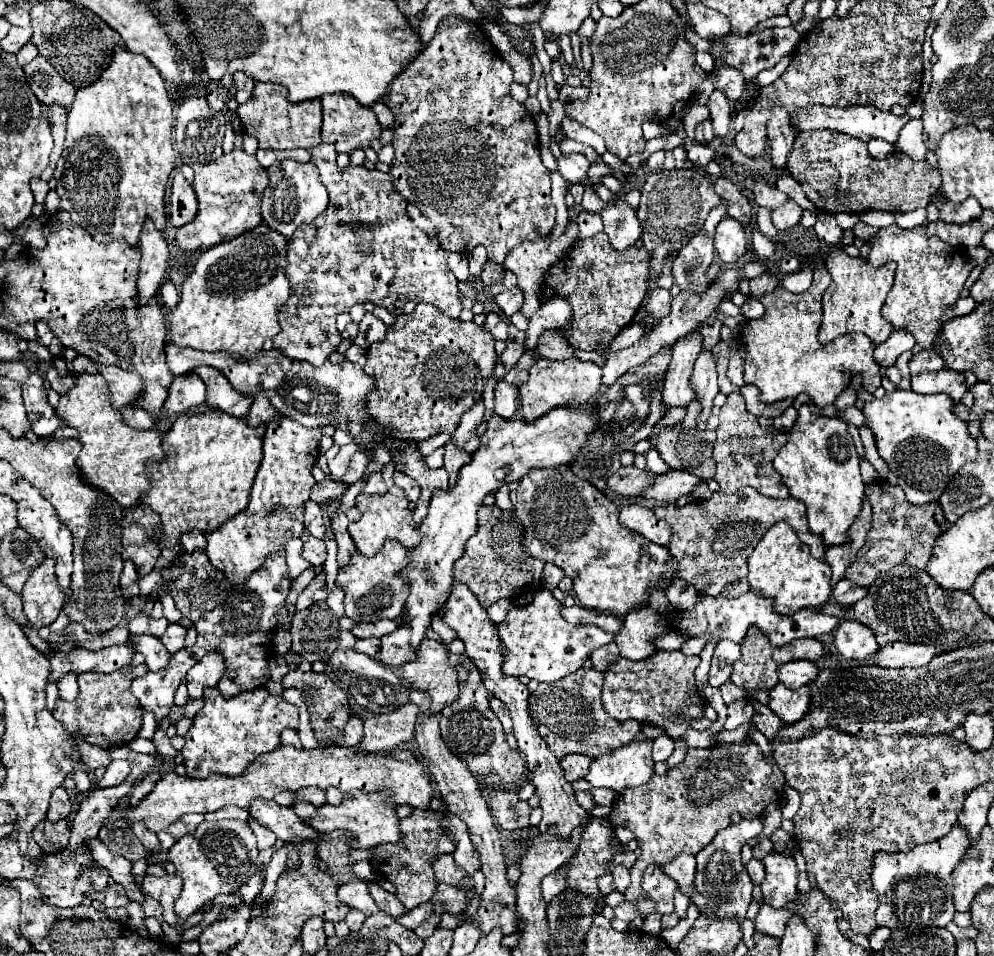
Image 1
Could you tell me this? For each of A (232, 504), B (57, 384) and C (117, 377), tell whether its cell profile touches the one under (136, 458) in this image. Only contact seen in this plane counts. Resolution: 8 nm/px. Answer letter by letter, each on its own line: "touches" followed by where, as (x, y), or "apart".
A: touches (153, 460)
B: touches (70, 388)
C: touches (110, 392)

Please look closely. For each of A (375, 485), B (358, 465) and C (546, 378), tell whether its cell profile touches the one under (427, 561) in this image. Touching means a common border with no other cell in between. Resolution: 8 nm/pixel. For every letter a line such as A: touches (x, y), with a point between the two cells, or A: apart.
A: apart
B: apart
C: touches (553, 408)

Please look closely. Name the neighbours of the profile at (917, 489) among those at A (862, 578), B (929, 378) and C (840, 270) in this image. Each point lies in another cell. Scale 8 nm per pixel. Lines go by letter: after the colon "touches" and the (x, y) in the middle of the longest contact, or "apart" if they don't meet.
A: touches (911, 502)
B: touches (933, 393)
C: apart

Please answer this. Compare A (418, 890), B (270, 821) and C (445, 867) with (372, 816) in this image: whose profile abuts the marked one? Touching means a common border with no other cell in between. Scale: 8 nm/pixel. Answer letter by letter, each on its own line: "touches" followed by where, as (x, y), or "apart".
A: touches (391, 842)
B: touches (312, 828)
C: apart

